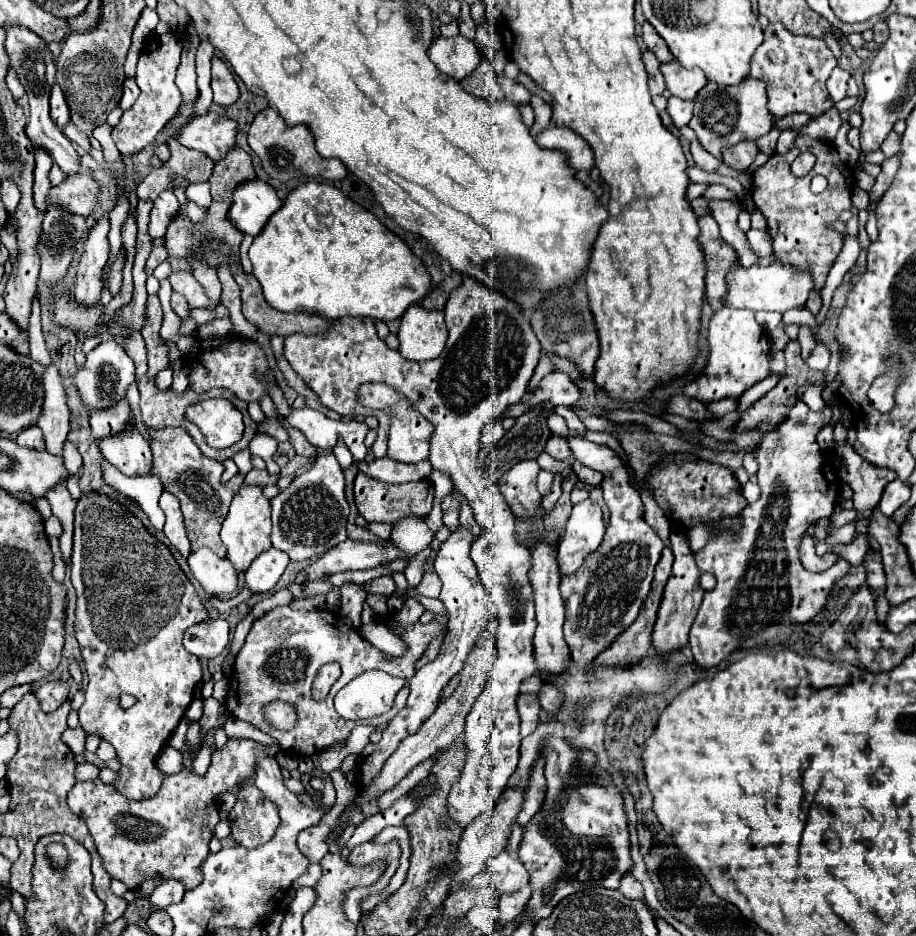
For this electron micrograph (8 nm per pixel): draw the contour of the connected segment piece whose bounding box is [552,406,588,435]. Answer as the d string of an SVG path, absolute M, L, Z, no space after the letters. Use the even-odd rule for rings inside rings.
M554 407L552 414L563 417L570 430L577 432L580 435L584 435L588 431L588 429L584 426L579 417L569 407Z

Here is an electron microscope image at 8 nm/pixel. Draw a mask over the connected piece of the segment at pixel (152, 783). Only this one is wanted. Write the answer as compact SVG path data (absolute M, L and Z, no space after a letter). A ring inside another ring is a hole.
M96 493L84 495L76 507L72 585L78 595L76 639L90 679L84 691L86 701L78 709L80 727L86 735L98 735L114 745L120 759L118 779L112 783L114 789L128 799L150 799L156 795L164 779L156 759L184 717L184 711L192 703L194 687L202 679L200 661L184 651L182 635L190 625L208 619L208 611L168 547L148 533L144 525L118 501ZM124 693L136 699L130 709L120 707L120 695Z

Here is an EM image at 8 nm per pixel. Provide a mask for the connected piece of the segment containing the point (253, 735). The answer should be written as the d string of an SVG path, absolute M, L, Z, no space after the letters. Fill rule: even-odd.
M230 716L223 725L226 735L233 739L253 739L263 745L275 746L277 741L268 734L260 731L258 728L250 725L247 722L233 718Z

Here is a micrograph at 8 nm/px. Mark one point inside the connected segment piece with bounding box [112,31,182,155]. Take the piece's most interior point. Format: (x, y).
(159, 101)

